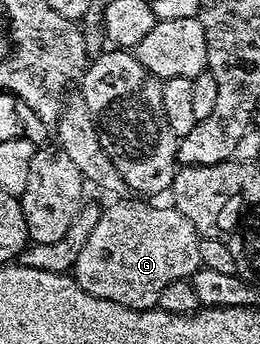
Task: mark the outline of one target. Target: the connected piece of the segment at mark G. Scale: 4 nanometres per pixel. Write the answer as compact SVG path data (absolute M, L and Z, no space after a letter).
M123 199L102 208L97 226L81 249L73 268L73 277L98 299L117 301L129 309L150 311L158 308L159 294L165 285L178 279L190 279L201 265L200 235L174 205L150 207L135 199Z

